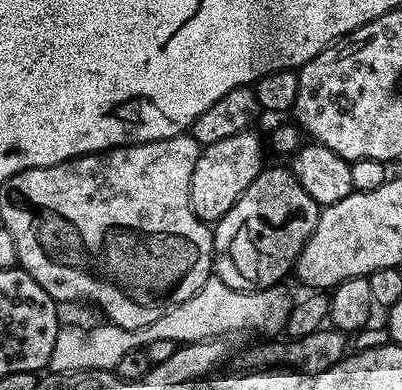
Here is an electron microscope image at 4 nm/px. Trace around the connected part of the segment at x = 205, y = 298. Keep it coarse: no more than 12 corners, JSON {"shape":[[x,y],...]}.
{"shape":[[210,277],[138,329],[61,326],[53,372],[112,371],[150,341],[177,345],[283,328],[279,286]]}

